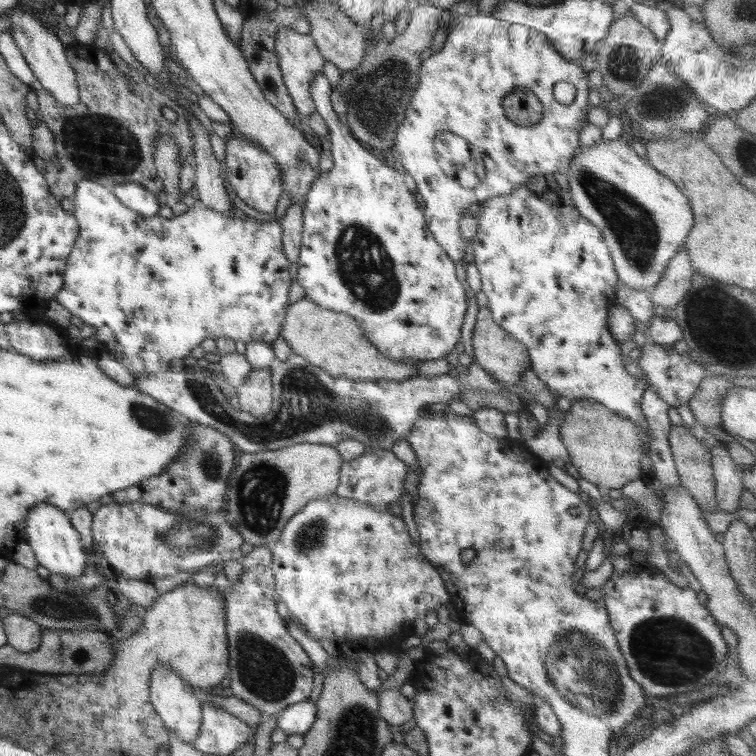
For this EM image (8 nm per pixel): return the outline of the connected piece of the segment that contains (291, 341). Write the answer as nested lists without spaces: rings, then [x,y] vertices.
[[[303,297],[287,308],[281,336],[292,352],[335,377],[346,377],[356,381],[404,381],[416,377],[418,363],[414,359],[392,361],[384,357],[376,347],[364,337],[358,321],[346,313],[325,309],[308,297]]]

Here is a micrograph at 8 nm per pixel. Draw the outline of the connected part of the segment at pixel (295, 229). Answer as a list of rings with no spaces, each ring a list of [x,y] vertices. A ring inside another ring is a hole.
[[[292,204],[278,221],[282,227],[282,251],[290,263],[299,259],[303,237],[301,227],[303,216],[304,204]]]

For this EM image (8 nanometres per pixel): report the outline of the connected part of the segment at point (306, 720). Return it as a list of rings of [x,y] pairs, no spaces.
[[[312,700],[292,704],[277,715],[277,727],[286,735],[304,735],[316,720],[317,708]]]

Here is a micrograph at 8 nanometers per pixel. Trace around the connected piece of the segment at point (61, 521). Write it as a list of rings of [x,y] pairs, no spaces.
[[[48,501],[36,503],[28,510],[24,537],[27,537],[27,543],[32,547],[40,566],[66,578],[80,578],[86,565],[86,551],[80,543],[80,533],[72,526],[69,516],[69,513]]]

